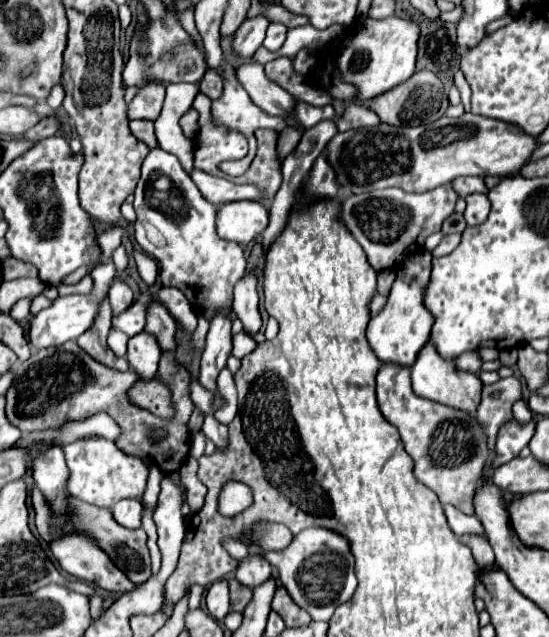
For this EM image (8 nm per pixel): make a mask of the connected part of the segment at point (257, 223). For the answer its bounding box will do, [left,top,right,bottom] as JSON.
[216,201,268,245]

